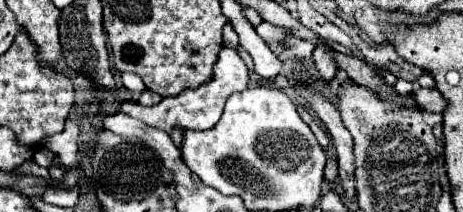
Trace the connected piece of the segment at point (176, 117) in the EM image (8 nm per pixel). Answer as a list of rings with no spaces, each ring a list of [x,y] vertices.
[[[222,49],[218,63],[214,65],[214,77],[210,83],[200,85],[198,89],[186,89],[176,97],[164,97],[158,105],[142,105],[138,101],[122,101],[118,111],[126,113],[128,117],[134,119],[142,119],[142,123],[154,127],[154,129],[162,129],[162,131],[172,131],[172,127],[180,127],[180,129],[210,129],[214,123],[218,123],[224,103],[228,99],[230,93],[234,91],[244,91],[248,87],[248,69],[244,65],[244,61],[240,59],[240,55],[234,49]]]

